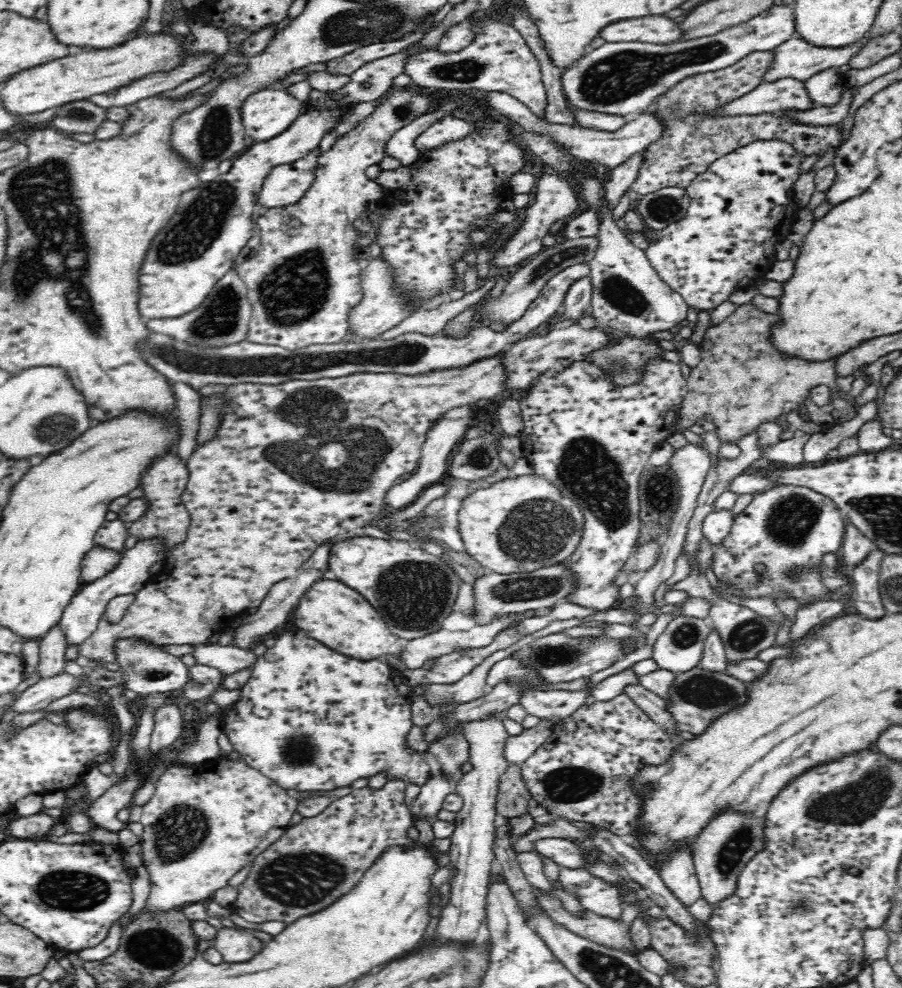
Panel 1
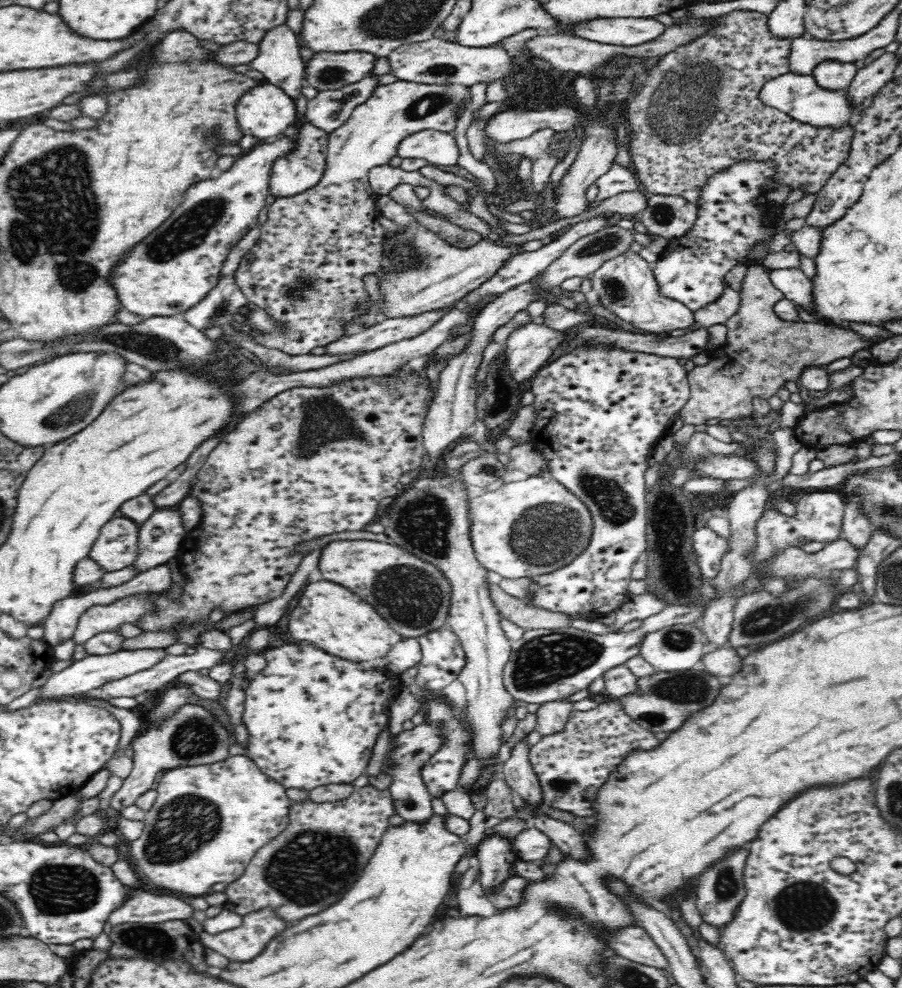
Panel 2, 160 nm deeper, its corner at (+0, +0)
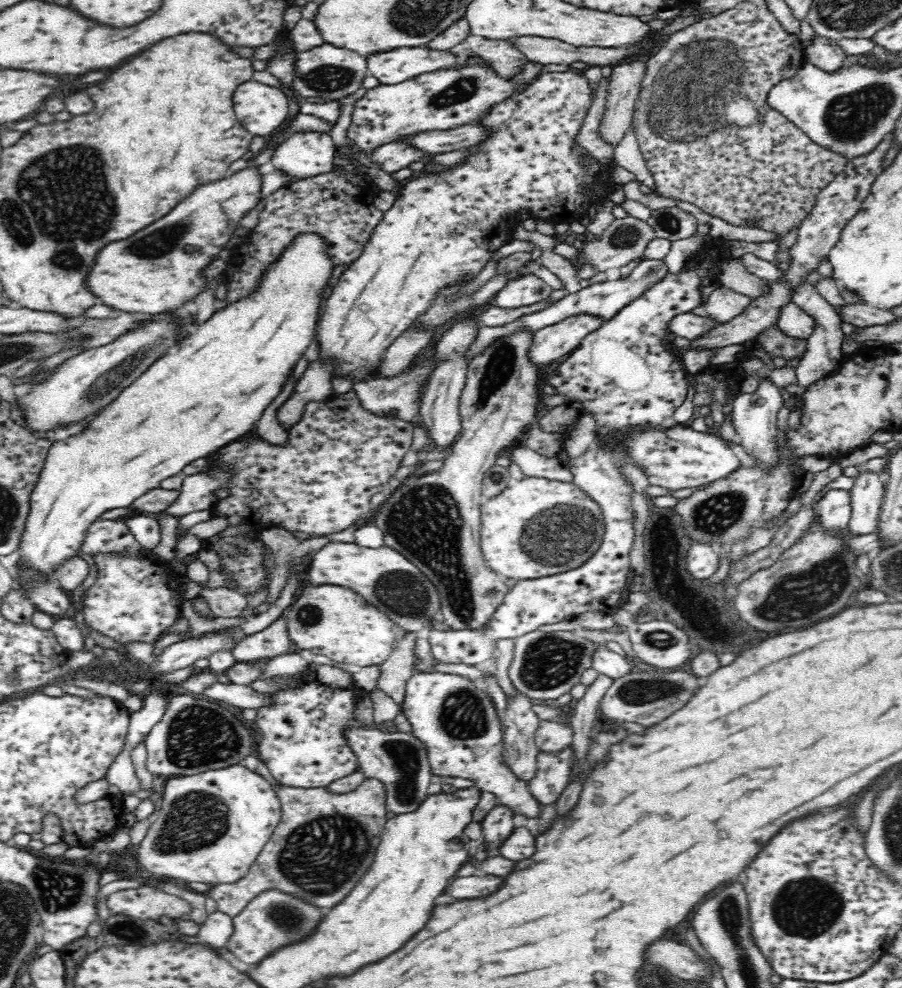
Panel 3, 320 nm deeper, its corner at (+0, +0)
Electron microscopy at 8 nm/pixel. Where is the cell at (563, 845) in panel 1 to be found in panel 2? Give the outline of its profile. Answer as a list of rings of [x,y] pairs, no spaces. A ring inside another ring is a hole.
[[[530,824],[529,828],[524,828],[514,836],[511,841],[512,854],[521,861],[541,862],[552,848],[552,841],[536,827]]]

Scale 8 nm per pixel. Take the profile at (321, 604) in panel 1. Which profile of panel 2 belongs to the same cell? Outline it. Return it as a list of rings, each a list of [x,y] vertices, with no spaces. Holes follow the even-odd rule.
[[[308,582],[296,607],[288,614],[288,632],[300,644],[310,644],[332,656],[352,662],[385,657],[402,640],[389,624],[360,596],[334,582]]]

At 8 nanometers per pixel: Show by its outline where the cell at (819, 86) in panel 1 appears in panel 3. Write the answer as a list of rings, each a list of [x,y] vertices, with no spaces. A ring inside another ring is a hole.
[[[814,34],[814,38],[804,47],[808,62],[819,66],[822,70],[838,70],[844,64],[845,52],[838,42]]]

